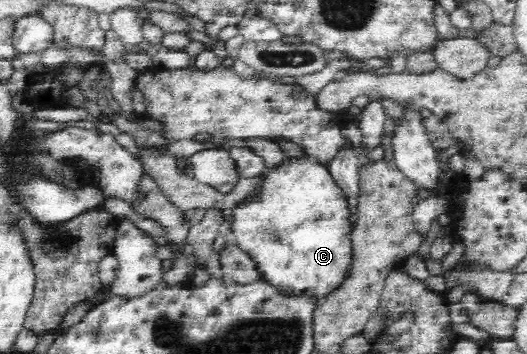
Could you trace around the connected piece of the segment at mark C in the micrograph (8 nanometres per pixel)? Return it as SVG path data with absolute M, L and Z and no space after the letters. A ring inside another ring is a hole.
M310 155L284 157L272 168L265 169L264 177L230 215L231 235L234 243L257 264L262 279L282 292L308 294L318 301L336 289L348 271L352 261L350 212L345 194L338 188L328 168Z

